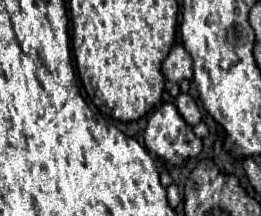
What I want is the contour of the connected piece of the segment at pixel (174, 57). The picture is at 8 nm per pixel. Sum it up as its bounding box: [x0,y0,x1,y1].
[162,44,192,82]

